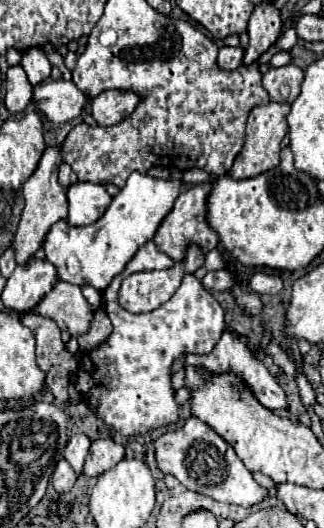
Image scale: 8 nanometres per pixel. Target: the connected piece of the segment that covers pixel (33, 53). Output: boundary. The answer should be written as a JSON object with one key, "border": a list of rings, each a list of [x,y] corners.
{"border":[[[41,49],[25,51],[21,65],[23,65],[31,85],[37,85],[37,83],[45,81],[49,77],[49,73],[51,73],[51,63],[49,63],[47,55]]]}

